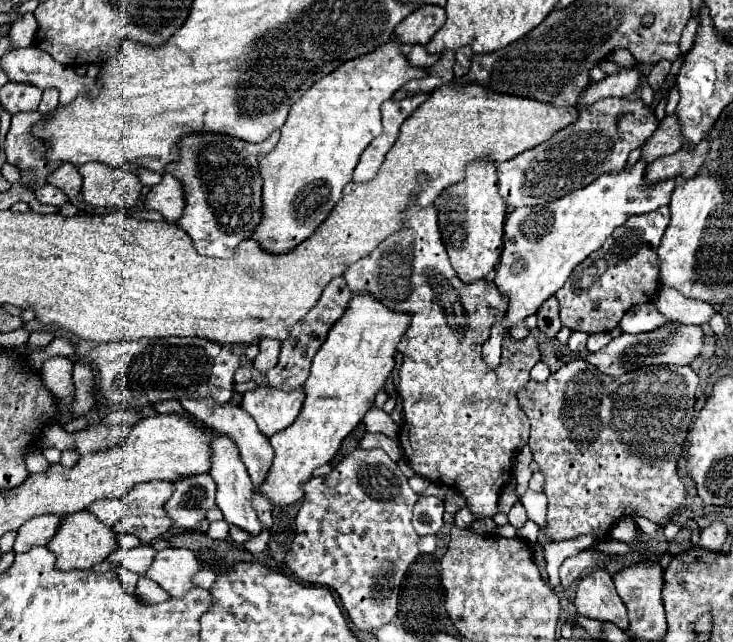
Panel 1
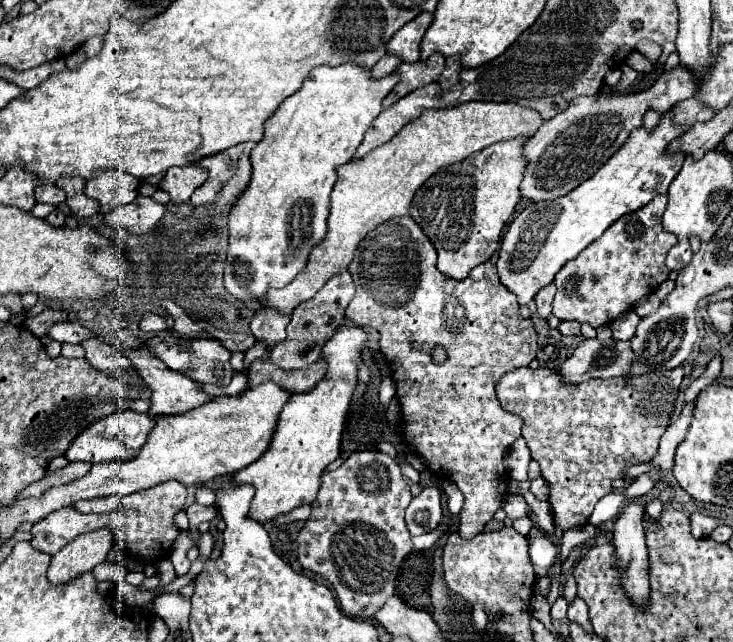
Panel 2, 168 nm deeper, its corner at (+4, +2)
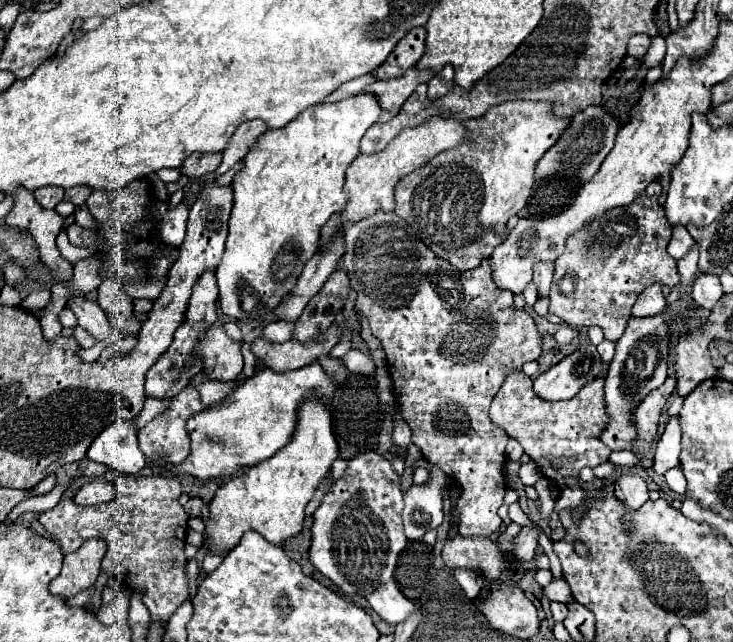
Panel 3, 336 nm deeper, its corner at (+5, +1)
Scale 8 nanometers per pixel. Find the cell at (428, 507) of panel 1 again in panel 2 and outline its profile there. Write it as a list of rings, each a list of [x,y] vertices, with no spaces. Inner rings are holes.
[[[435,486],[423,488],[419,496],[411,500],[405,512],[405,522],[411,536],[433,532],[441,522],[441,492]]]

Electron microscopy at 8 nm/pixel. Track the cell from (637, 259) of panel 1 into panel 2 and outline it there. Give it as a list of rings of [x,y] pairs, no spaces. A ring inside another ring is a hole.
[[[655,196],[655,200],[639,208],[639,212],[631,212],[631,216],[623,216],[623,220],[611,224],[599,240],[589,244],[583,254],[559,270],[555,276],[557,294],[553,300],[553,314],[559,320],[577,320],[593,328],[605,326],[619,314],[633,310],[643,296],[649,296],[669,278],[665,256],[677,240],[661,226],[665,206],[667,196]]]

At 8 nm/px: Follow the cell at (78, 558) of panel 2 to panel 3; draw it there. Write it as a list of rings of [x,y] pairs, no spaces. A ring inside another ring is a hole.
[[[88,539],[78,551],[64,555],[62,571],[50,581],[50,593],[70,599],[76,593],[92,587],[100,575],[100,563],[106,553],[102,539]]]

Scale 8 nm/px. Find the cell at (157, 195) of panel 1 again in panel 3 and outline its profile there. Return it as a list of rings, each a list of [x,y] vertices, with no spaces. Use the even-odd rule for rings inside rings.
[[[194,153],[194,157],[188,157],[182,165],[182,173],[186,173],[188,177],[202,177],[206,173],[212,173],[218,165],[220,165],[222,153],[206,153],[206,157],[198,157],[198,153]]]

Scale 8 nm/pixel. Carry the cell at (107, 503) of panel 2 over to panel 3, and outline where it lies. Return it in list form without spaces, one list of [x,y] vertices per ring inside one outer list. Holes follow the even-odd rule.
[[[96,479],[96,481],[90,481],[90,483],[84,483],[74,501],[78,505],[98,505],[98,503],[108,503],[112,501],[116,495],[116,489],[110,481],[104,481],[104,479]]]

